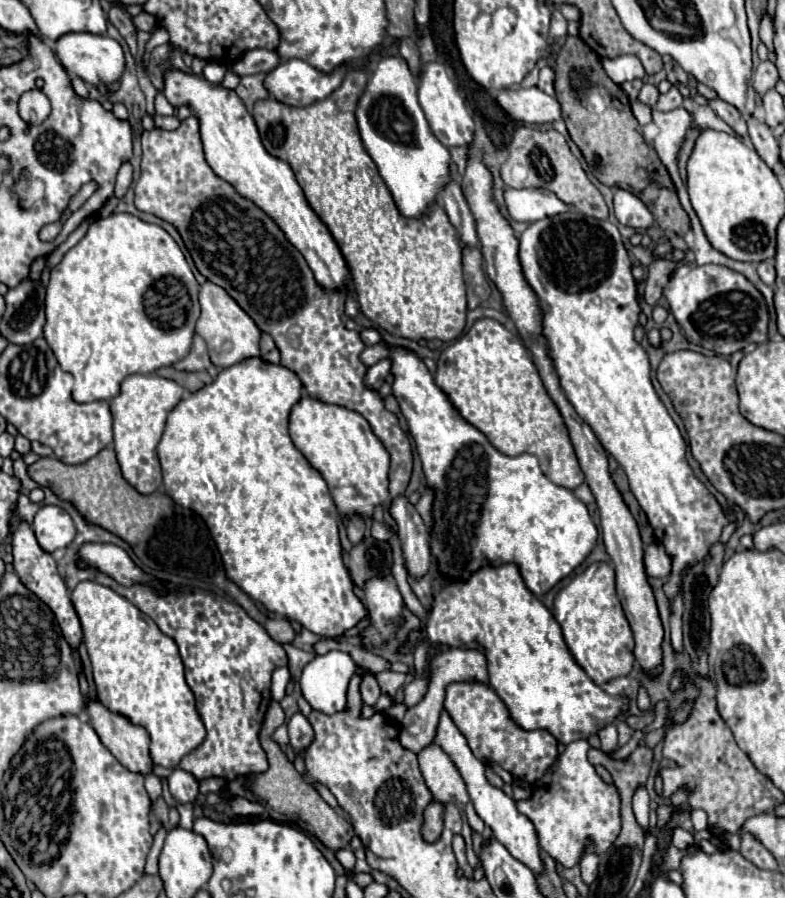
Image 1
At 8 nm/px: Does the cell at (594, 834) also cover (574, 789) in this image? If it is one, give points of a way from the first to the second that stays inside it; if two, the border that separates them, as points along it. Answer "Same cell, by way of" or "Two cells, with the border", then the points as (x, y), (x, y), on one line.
Same cell, by way of (595, 828), (590, 816)

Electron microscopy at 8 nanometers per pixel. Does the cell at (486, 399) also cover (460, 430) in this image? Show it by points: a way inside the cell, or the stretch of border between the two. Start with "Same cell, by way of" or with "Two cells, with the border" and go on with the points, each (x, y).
Two cells, with the border (442, 391), (447, 395), (449, 402), (453, 404), (459, 416), (469, 422), (471, 426), (475, 426), (477, 430), (480, 430), (497, 449)

